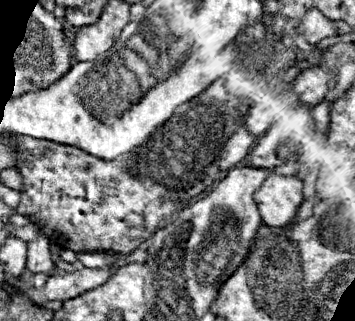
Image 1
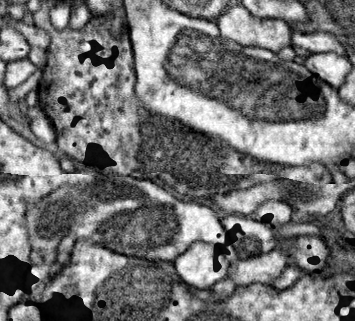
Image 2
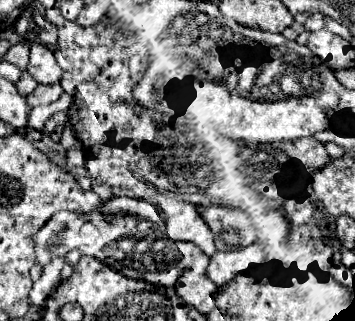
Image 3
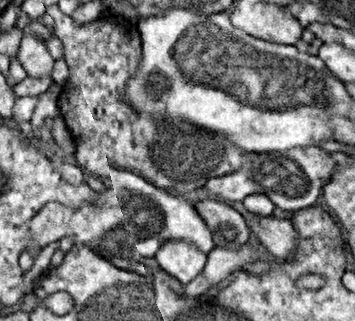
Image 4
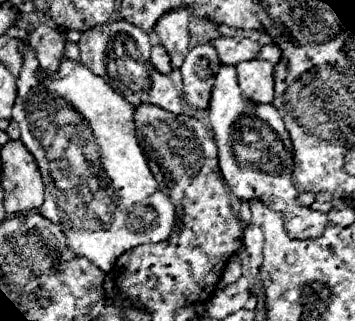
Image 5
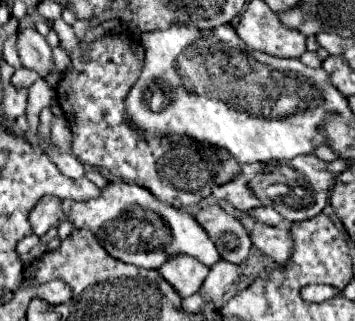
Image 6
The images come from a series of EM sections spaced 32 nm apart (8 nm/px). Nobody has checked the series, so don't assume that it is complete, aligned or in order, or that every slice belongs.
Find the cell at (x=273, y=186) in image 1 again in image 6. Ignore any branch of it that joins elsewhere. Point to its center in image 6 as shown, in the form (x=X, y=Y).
(x=184, y=275)

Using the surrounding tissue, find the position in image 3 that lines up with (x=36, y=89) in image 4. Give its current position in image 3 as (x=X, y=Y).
(x=47, y=99)

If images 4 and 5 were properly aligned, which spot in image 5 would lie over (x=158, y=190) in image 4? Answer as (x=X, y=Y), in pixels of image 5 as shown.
(x=218, y=145)

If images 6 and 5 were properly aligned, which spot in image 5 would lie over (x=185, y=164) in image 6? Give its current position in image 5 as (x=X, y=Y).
(x=175, y=153)

